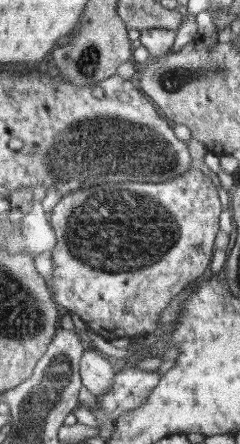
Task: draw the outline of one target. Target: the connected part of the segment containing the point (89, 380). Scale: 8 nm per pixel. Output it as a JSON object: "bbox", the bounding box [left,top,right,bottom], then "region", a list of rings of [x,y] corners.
{"bbox":[80,348,117,396],"region":[[[95,348],[84,352],[80,364],[80,375],[84,386],[94,395],[101,396],[113,390],[117,374],[113,370],[113,364]]]}

